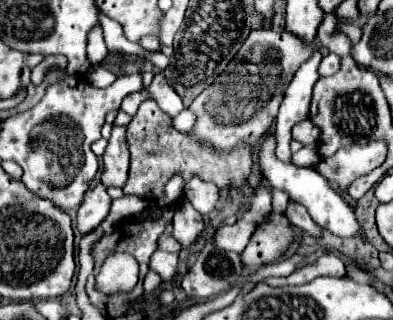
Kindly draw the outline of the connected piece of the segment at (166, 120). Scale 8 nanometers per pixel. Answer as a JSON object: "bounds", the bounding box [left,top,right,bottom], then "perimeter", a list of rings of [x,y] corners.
{"bounds":[123,101,255,201],"perimeter":[[[143,101],[139,111],[133,115],[133,121],[127,125],[127,147],[131,151],[131,169],[129,181],[123,187],[127,195],[137,195],[145,201],[159,201],[165,197],[165,185],[173,175],[181,175],[187,183],[193,175],[199,175],[203,181],[215,183],[219,189],[241,187],[247,183],[251,167],[255,163],[253,153],[247,145],[239,145],[231,153],[217,153],[211,147],[201,145],[193,137],[179,133],[171,127],[171,117],[159,109],[155,101]]]}

